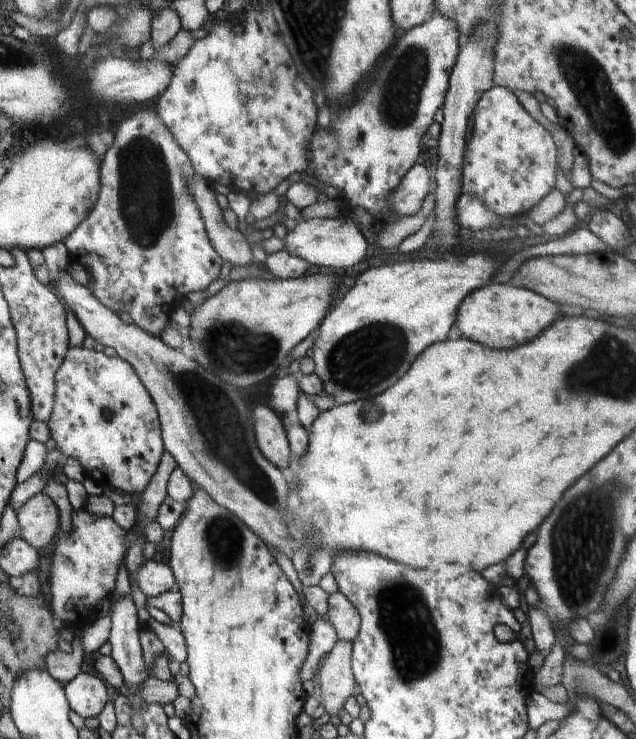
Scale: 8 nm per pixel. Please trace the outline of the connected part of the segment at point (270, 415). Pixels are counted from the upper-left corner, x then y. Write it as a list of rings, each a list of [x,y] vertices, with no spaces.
[[[258,406],[254,410],[254,431],[262,455],[278,469],[288,469],[292,448],[281,416],[270,406]]]

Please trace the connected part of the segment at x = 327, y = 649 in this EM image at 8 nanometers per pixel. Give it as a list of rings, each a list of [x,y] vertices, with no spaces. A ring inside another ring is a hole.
[[[328,615],[315,621],[314,642],[310,642],[310,662],[306,662],[306,670],[302,670],[302,678],[311,680],[315,677],[319,660],[326,653],[330,653],[338,641],[336,629],[332,626]]]

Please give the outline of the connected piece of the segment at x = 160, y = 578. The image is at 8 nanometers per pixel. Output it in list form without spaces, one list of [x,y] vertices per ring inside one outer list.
[[[156,560],[146,561],[137,578],[138,586],[148,598],[168,593],[174,590],[176,584],[179,584],[170,564],[162,564]]]

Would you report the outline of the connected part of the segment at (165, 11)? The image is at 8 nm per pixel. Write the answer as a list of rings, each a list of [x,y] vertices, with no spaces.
[[[162,2],[153,19],[153,38],[156,50],[163,48],[184,30],[182,16],[168,3]]]

